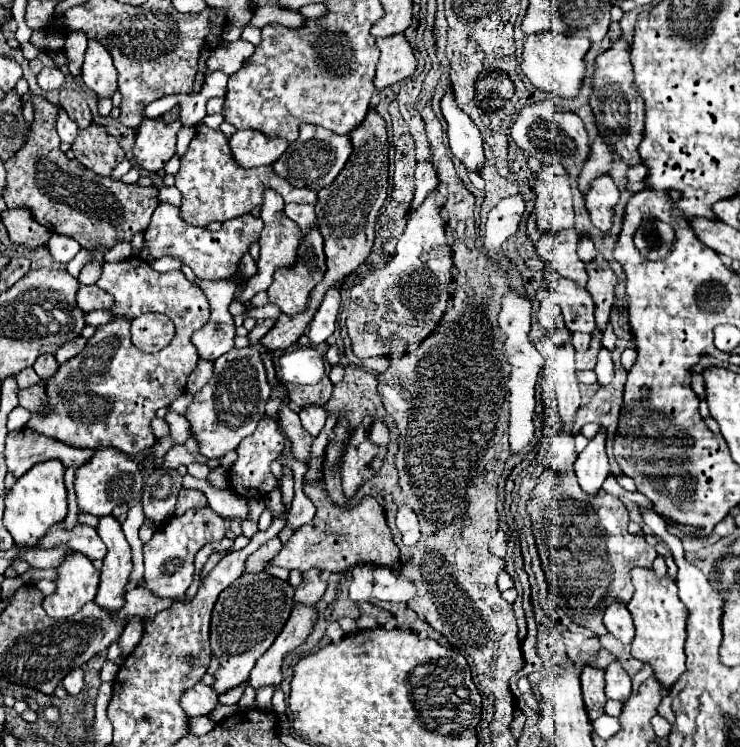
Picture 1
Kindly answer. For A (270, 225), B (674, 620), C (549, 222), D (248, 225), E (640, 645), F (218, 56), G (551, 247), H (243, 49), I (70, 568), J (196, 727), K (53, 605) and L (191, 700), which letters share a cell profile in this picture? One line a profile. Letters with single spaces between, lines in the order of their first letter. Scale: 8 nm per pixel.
A
B E
C
D
F H
G
I K
J
L

